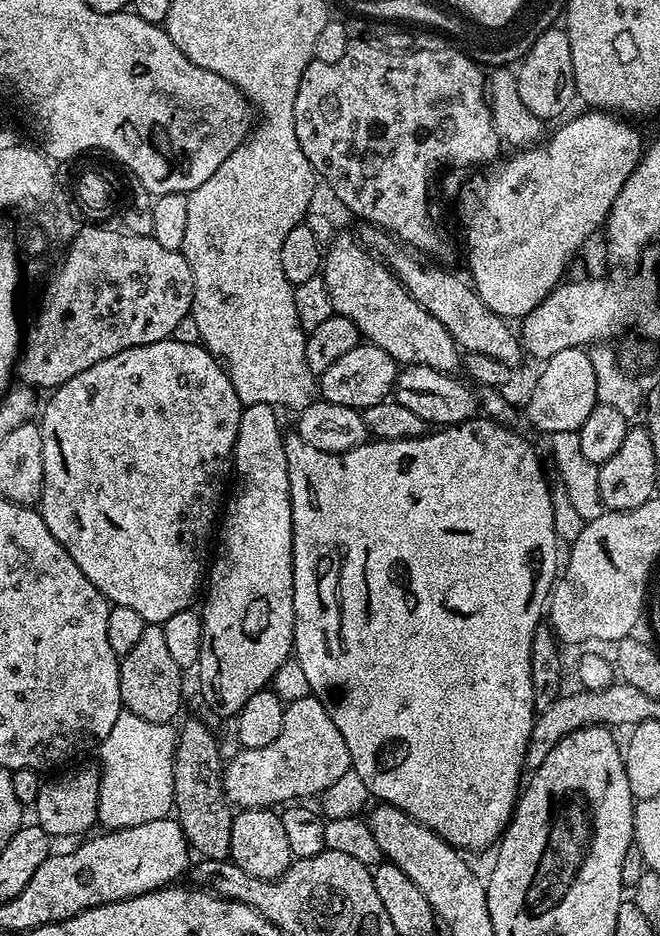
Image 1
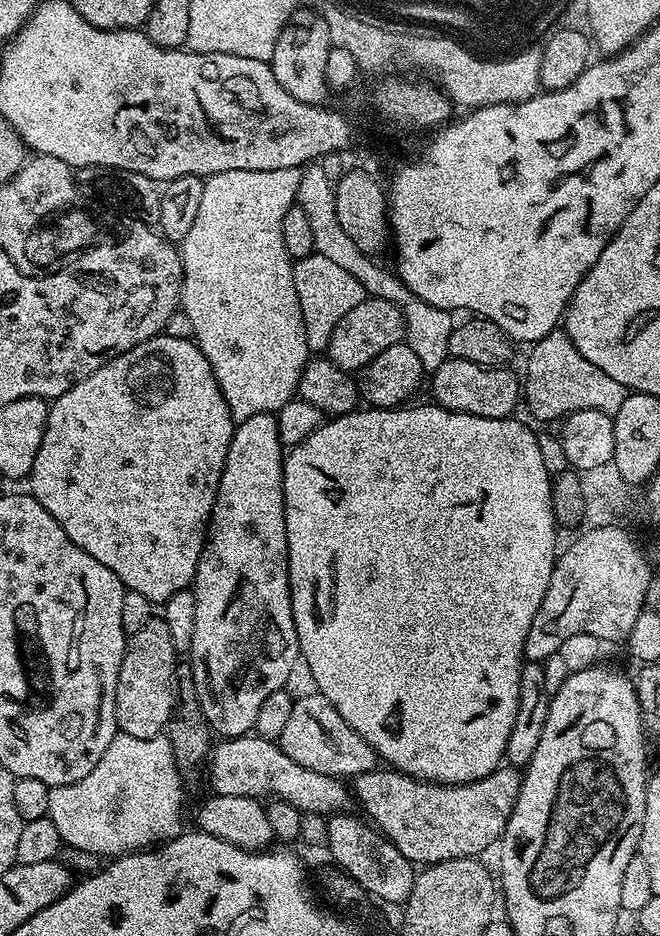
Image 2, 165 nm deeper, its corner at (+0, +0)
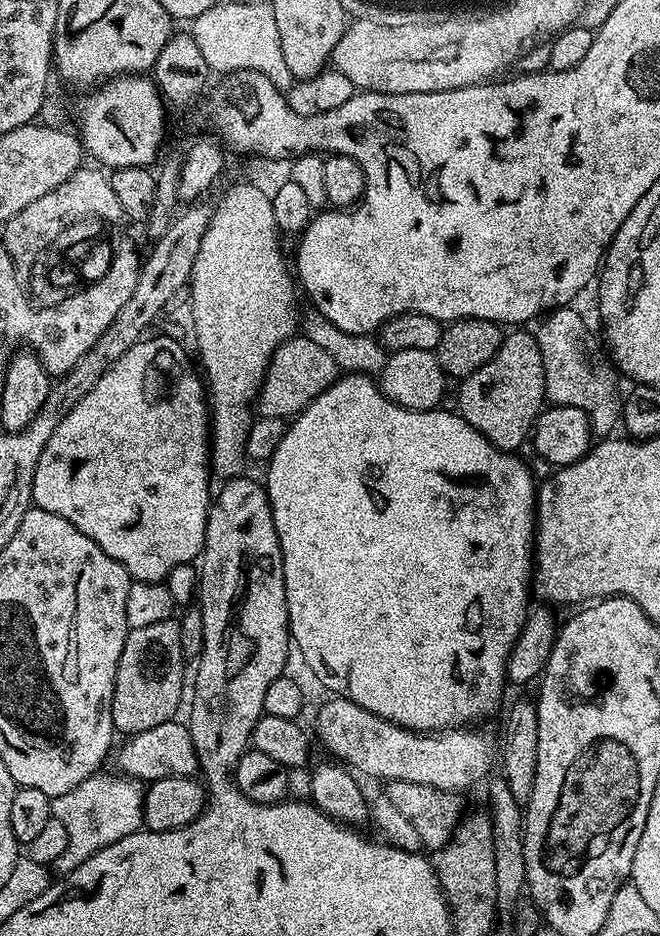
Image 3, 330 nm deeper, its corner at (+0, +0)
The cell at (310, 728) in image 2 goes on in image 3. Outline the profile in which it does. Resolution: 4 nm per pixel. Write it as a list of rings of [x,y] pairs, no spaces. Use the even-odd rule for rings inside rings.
[[[328,698],[324,705],[316,712],[316,736],[324,743],[324,748],[329,757],[335,758],[339,763],[347,766],[349,769],[355,770],[361,777],[373,776],[374,779],[380,780],[379,782],[387,782],[389,780],[401,780],[402,782],[422,782],[422,786],[434,786],[438,790],[446,790],[447,792],[463,793],[464,788],[472,788],[480,779],[483,781],[489,775],[488,771],[491,770],[492,764],[494,768],[494,761],[498,756],[498,744],[488,732],[483,732],[482,729],[476,728],[480,726],[449,726],[439,729],[435,732],[415,732],[409,728],[398,726],[394,722],[390,722],[386,718],[382,718],[378,714],[370,714],[370,710],[366,710],[362,706],[358,706],[353,700],[347,698]]]

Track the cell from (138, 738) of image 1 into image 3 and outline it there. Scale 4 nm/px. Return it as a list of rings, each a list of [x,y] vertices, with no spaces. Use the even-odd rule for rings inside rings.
[[[107,770],[101,771],[86,778],[86,782],[74,790],[51,797],[52,819],[62,822],[68,835],[66,854],[62,854],[62,858],[58,858],[54,865],[57,873],[72,872],[82,866],[86,858],[98,854],[98,850],[106,850],[106,846],[118,842],[118,838],[141,831],[144,822],[144,788],[141,781],[123,774],[115,775],[111,776]]]

